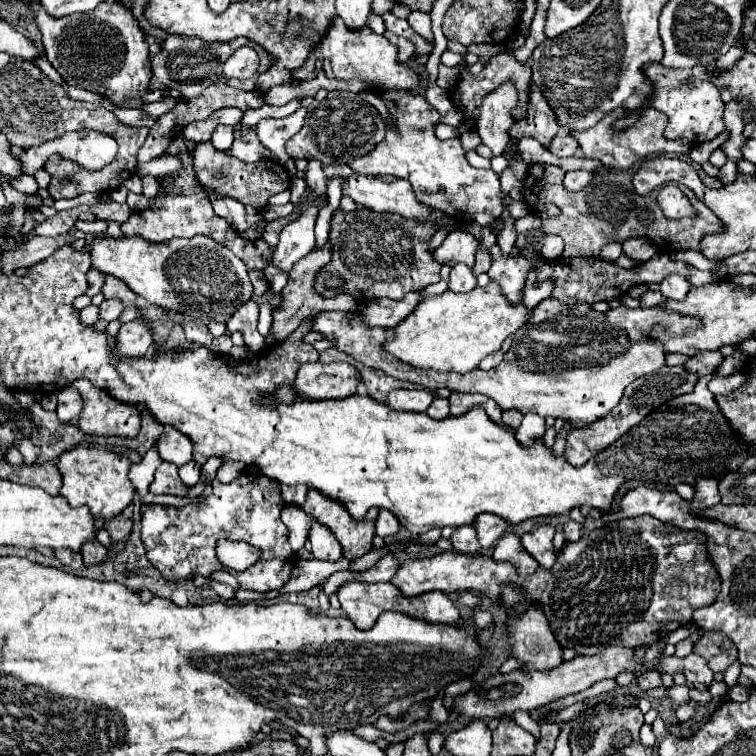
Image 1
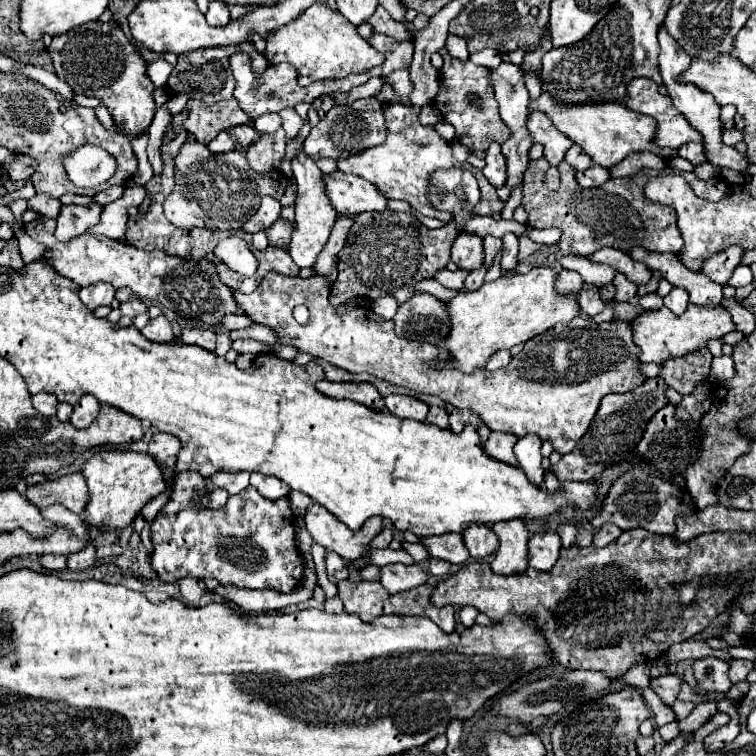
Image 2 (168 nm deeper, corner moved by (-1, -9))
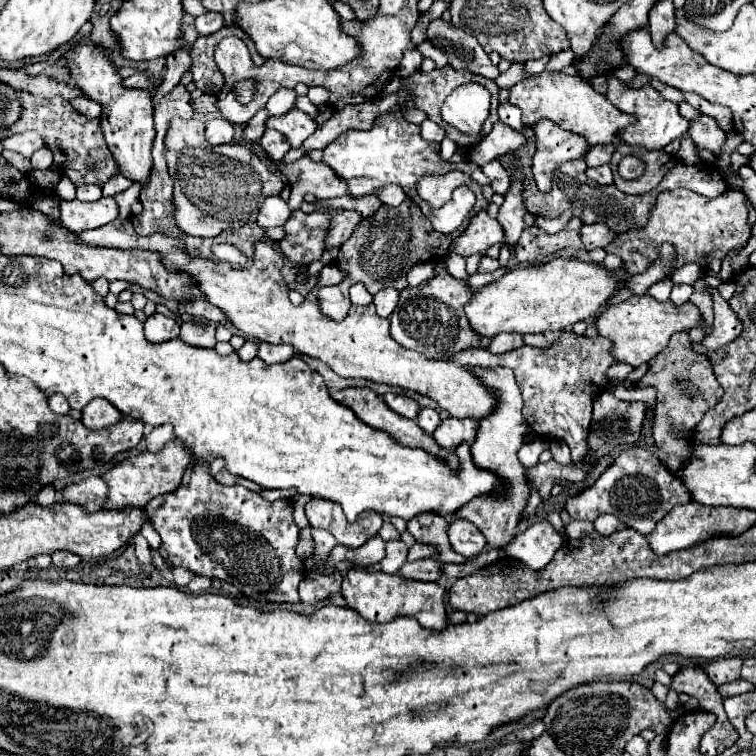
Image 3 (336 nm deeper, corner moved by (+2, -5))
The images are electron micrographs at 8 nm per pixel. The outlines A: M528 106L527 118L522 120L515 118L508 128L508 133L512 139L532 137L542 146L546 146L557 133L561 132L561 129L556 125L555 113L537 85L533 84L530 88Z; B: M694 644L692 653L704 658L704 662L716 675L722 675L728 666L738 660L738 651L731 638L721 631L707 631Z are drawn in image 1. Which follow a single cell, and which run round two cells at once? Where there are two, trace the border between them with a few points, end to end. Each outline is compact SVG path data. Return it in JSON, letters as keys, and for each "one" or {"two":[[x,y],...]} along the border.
{"A":"one","B":"one"}

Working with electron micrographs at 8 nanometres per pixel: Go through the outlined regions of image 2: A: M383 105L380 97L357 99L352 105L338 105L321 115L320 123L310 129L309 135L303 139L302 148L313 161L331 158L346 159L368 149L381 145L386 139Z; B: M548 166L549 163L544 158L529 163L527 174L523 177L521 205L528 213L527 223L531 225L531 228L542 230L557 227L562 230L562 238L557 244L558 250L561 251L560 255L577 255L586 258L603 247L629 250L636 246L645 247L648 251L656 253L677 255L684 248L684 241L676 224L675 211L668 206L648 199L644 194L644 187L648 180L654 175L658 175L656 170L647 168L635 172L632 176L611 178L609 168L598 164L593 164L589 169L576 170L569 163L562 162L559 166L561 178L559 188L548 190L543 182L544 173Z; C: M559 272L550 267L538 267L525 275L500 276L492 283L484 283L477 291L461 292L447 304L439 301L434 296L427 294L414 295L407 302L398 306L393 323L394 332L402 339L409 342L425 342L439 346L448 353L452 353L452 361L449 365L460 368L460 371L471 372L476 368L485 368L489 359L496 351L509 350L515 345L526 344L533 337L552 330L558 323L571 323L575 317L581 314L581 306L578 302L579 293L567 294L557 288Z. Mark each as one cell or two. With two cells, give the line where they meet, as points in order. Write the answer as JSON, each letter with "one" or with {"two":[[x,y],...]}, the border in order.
{"A":{"two":[[350,106],[358,110],[382,110]]},"B":{"two":[[577,170],[575,176],[581,186],[589,187],[602,184],[610,178]]},"C":{"two":[[447,304],[450,329],[445,339],[438,345]]}}

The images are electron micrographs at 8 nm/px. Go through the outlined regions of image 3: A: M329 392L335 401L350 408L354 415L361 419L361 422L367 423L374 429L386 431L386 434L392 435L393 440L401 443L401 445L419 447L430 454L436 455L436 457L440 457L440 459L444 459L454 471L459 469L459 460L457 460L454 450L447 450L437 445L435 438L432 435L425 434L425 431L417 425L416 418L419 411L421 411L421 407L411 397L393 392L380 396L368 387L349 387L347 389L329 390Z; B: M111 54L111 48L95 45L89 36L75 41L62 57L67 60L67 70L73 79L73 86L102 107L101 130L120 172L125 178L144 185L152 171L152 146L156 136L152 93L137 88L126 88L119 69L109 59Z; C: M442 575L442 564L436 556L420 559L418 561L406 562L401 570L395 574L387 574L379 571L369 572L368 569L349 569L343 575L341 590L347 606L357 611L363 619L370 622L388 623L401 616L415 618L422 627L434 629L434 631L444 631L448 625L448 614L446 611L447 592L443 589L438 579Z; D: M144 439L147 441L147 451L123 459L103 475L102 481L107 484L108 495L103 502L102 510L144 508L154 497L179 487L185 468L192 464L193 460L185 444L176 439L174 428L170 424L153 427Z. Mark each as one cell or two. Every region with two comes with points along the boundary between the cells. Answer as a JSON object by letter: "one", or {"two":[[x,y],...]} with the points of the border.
{"A":{"two":[[382,396],[382,400],[391,409],[407,418],[415,420]]},"B":"one","C":{"two":[[397,573],[408,579],[436,582]]},"D":{"two":[[175,437],[156,452],[147,451]]}}

